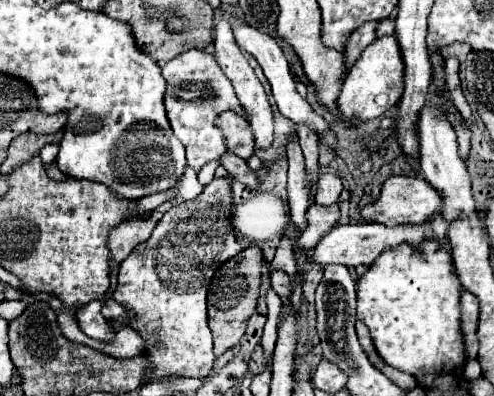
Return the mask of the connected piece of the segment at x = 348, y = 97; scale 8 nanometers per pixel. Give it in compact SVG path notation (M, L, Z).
M395 35L379 37L363 51L359 61L345 77L343 89L337 97L337 107L345 119L349 119L353 125L361 125L381 117L387 109L397 105L401 93L403 93L403 61L401 61L397 39Z

